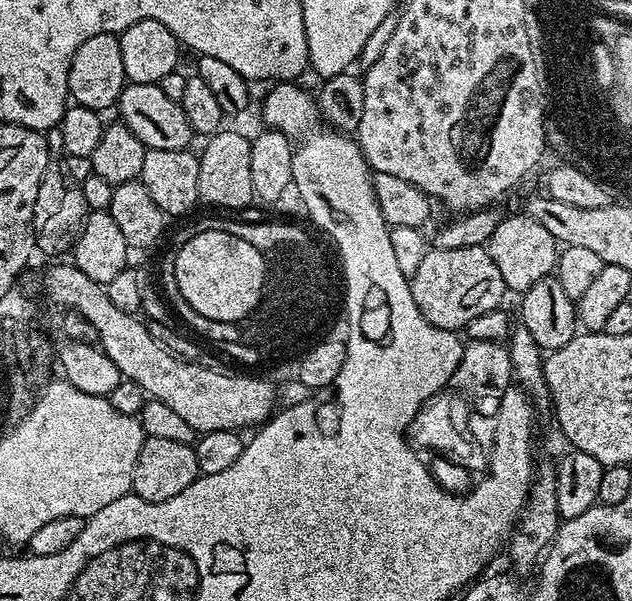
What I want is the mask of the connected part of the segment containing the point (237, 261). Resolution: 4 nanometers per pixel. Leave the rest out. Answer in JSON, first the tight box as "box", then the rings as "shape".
{"box":[174,230,260,320],"shape":[[[206,230],[175,249],[174,255],[178,288],[184,288],[184,296],[200,308],[203,316],[224,316],[224,320],[228,320],[228,316],[240,316],[240,312],[252,308],[252,300],[256,300],[256,292],[260,292],[260,256],[256,256],[248,244]]]}

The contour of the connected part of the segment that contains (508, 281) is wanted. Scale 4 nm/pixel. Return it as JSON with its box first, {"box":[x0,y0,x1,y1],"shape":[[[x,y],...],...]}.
{"box":[486,214,558,294],"shape":[[[527,214],[520,216],[505,215],[502,222],[498,222],[498,230],[490,234],[486,245],[490,258],[494,258],[494,266],[498,266],[498,271],[502,273],[502,282],[509,293],[522,294],[534,286],[534,282],[542,282],[542,278],[553,275],[556,271],[556,262],[558,259],[558,242],[542,222],[534,222]]]}

